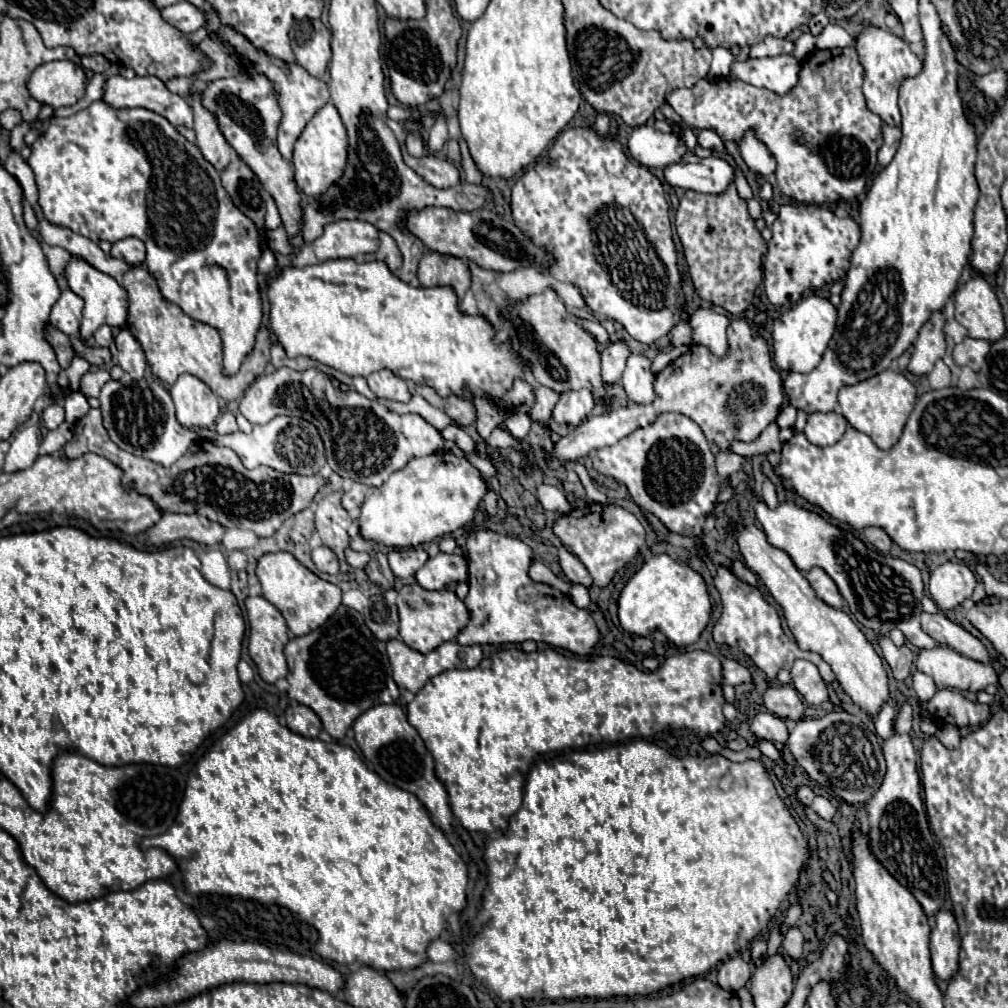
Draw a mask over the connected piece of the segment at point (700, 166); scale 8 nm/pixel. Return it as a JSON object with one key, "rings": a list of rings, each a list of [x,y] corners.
{"rings":[[[684,128],[680,137],[687,146],[687,155],[665,169],[665,179],[671,187],[691,189],[697,193],[721,195],[735,181],[735,169],[721,157],[701,159],[694,153],[698,144],[697,136],[690,128]]]}

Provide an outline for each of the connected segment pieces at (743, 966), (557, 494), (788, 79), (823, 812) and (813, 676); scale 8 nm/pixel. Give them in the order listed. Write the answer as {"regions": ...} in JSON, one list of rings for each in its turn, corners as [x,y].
{"regions":[[[[735,957],[735,959],[725,961],[719,967],[717,979],[719,979],[719,987],[721,989],[735,993],[737,989],[747,985],[747,981],[751,979],[751,969],[749,969],[749,965],[741,957]]],[[[539,485],[537,491],[539,491],[539,495],[537,495],[539,503],[543,505],[545,511],[551,511],[557,517],[561,517],[561,515],[565,515],[565,513],[569,513],[573,509],[563,491],[559,491],[559,489],[551,487],[551,485]]],[[[793,55],[747,59],[745,63],[733,63],[731,73],[745,83],[785,95],[797,85],[801,63],[803,61]]],[[[816,796],[811,804],[811,807],[825,820],[831,820],[836,813],[836,808],[827,798],[823,796]]],[[[797,659],[791,669],[791,677],[793,677],[793,687],[805,699],[807,705],[819,707],[821,703],[827,701],[829,689],[825,685],[825,681],[821,679],[817,667],[811,661]]]]}

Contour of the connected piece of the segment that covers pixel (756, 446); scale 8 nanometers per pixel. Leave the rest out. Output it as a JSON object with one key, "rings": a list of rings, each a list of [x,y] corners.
{"rings":[[[771,423],[763,431],[763,435],[753,443],[743,443],[739,439],[731,441],[731,451],[735,451],[737,455],[747,455],[747,457],[751,457],[751,455],[767,455],[769,451],[781,451],[781,441],[779,441],[777,433],[779,433],[777,423]]]}

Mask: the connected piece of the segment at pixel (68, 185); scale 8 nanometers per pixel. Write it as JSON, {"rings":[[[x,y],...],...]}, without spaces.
{"rings":[[[95,101],[91,103],[87,109],[77,111],[71,117],[53,117],[47,131],[31,145],[31,157],[29,157],[29,167],[35,173],[35,183],[39,189],[39,205],[43,209],[45,219],[49,219],[55,225],[63,225],[69,227],[71,231],[89,237],[93,241],[109,241],[115,243],[119,239],[125,237],[137,237],[145,243],[147,247],[147,267],[149,273],[157,279],[157,285],[163,293],[163,297],[175,305],[179,305],[183,309],[185,315],[189,315],[195,321],[201,321],[205,325],[211,325],[219,331],[221,341],[223,341],[223,373],[227,377],[235,375],[243,361],[251,355],[253,347],[255,347],[255,337],[259,333],[261,325],[261,295],[259,295],[259,283],[257,283],[257,259],[261,255],[261,245],[263,245],[263,237],[261,231],[251,223],[251,219],[247,219],[229,199],[227,191],[221,185],[219,173],[211,167],[211,163],[207,163],[199,151],[197,145],[189,143],[181,133],[177,133],[177,129],[161,115],[149,111],[149,109],[113,109],[103,101]]]}

